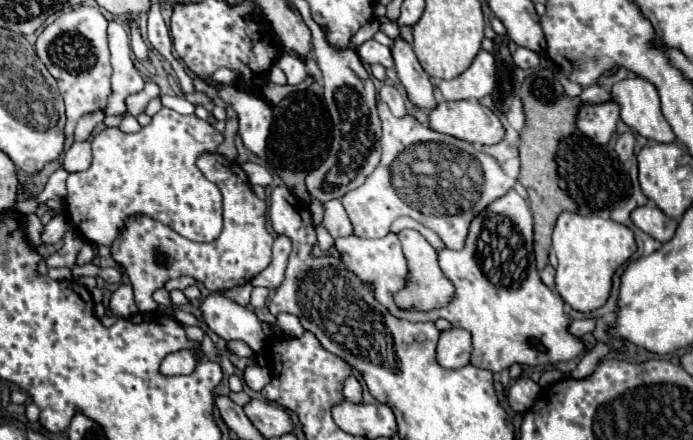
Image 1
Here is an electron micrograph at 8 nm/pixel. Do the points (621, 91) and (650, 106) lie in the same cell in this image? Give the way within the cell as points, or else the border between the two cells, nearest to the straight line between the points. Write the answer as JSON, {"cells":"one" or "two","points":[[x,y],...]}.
{"cells":"one","points":[[632,87]]}

